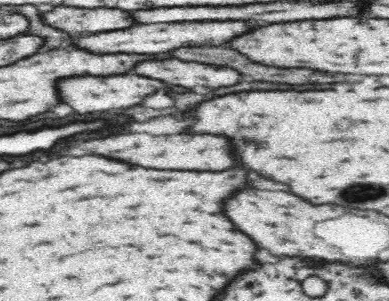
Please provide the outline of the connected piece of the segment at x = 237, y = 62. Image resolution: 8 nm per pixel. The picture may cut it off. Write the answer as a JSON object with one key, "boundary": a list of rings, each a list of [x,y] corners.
{"boundary":[[[207,46],[207,48],[177,48],[169,52],[169,56],[189,62],[201,62],[201,64],[215,64],[215,66],[227,66],[237,70],[243,76],[249,76],[251,80],[263,80],[263,82],[285,82],[285,84],[307,84],[307,76],[311,70],[307,68],[267,68],[261,64],[253,64],[245,60],[245,56],[237,54],[235,50],[219,48],[219,46]]]}

